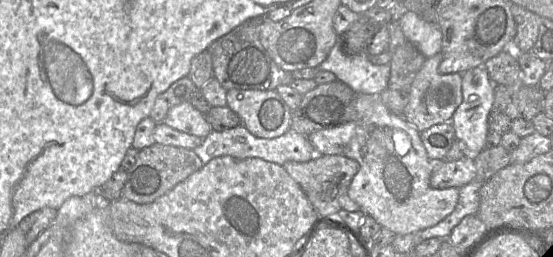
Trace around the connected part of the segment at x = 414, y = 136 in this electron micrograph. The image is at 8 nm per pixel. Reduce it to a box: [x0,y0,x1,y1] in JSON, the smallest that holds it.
[343,94,459,234]

